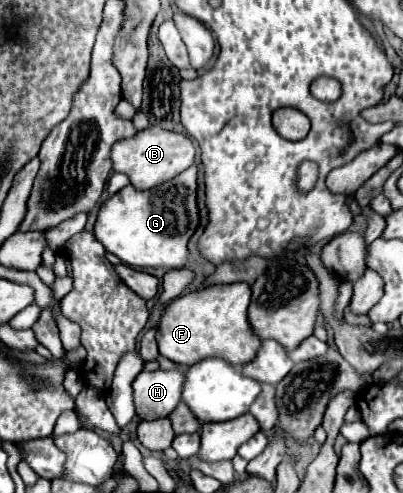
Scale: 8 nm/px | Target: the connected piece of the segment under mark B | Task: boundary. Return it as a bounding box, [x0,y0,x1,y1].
[111,126,195,190]

